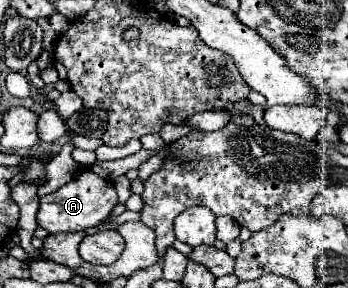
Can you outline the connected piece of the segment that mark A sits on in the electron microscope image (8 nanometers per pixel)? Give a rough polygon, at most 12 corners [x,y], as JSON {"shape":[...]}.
{"shape":[[83,170],[39,200],[37,224],[79,232],[117,204],[115,186]]}

